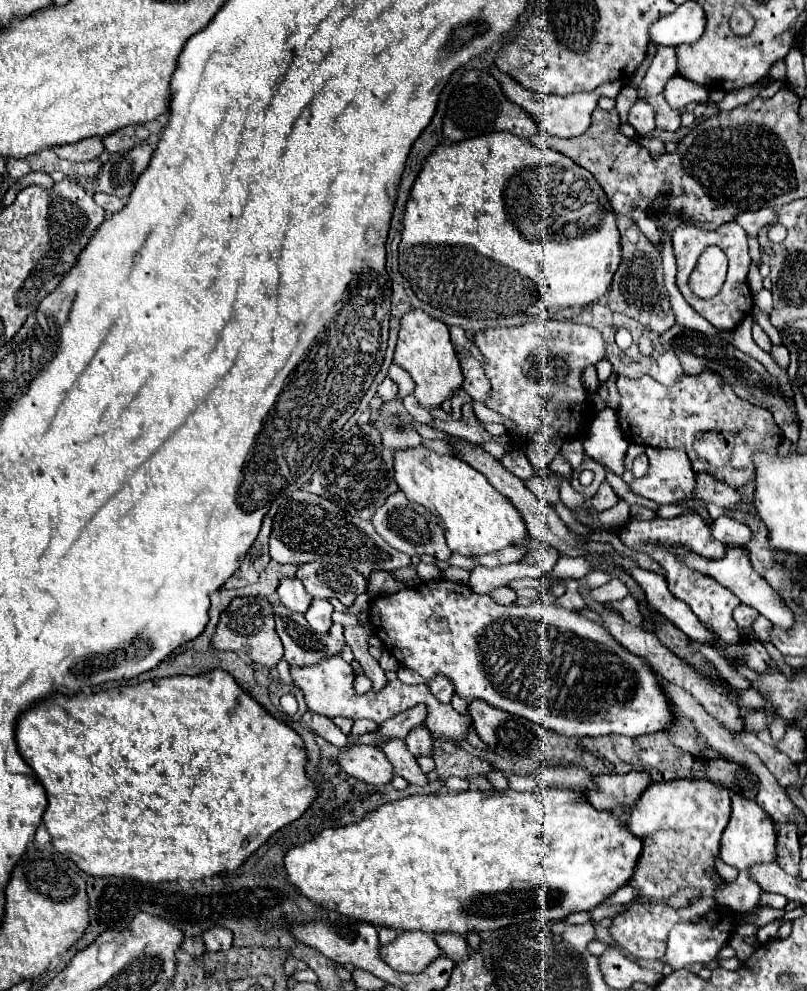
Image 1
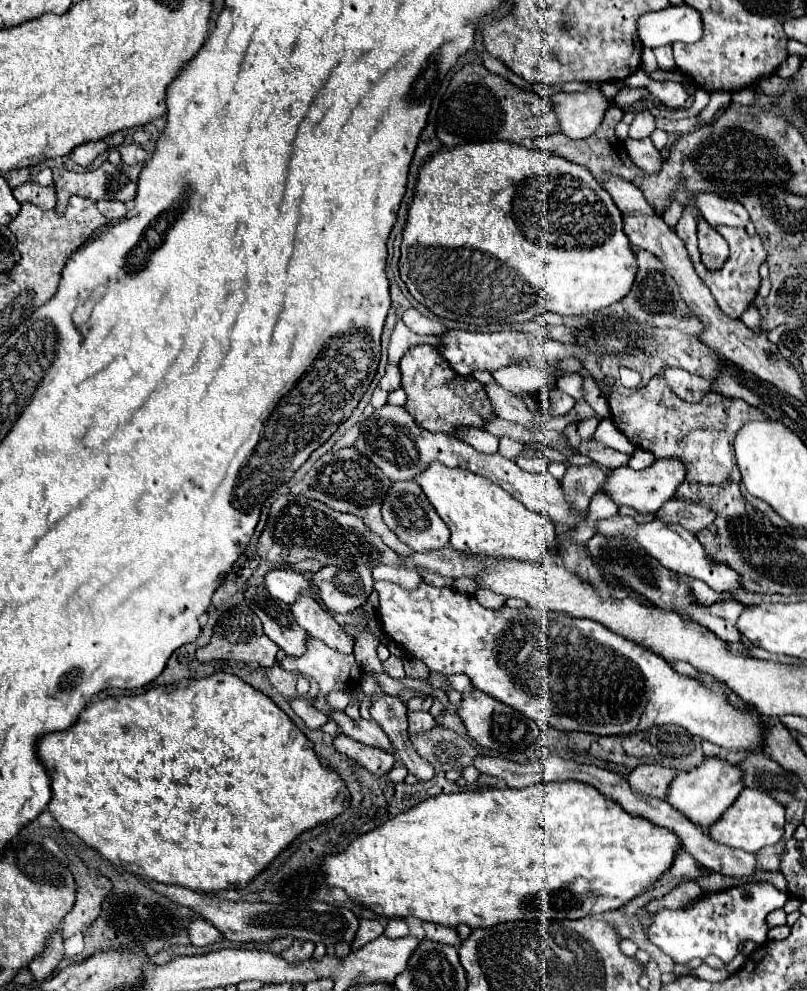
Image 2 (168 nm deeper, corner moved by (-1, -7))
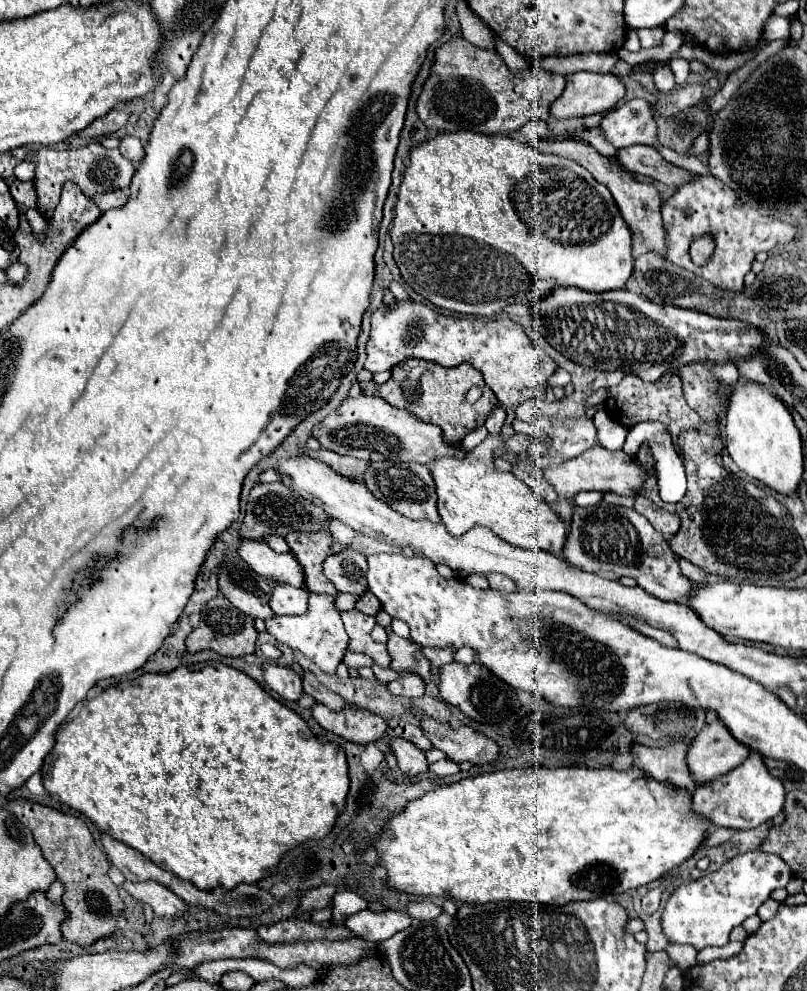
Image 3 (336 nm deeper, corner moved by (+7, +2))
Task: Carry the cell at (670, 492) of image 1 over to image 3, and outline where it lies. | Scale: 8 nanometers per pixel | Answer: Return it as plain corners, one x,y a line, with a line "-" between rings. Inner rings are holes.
600,445
588,449
580,457
564,463
564,465
550,465
544,469
544,479
554,485
558,495
572,499
580,491
600,491
600,493
616,493
620,497
636,497
642,485
648,479
648,471
636,463
636,459
628,457
624,451
610,451

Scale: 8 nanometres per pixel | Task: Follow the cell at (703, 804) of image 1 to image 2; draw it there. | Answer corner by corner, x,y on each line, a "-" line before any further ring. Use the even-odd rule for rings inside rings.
714,756
714,758
704,758
704,762
688,772
680,772
676,780
670,784
668,790
668,802
680,810
688,820
692,820
696,826
710,828
728,806
738,798
738,794
744,788
744,776
742,770
734,764
728,764
726,760

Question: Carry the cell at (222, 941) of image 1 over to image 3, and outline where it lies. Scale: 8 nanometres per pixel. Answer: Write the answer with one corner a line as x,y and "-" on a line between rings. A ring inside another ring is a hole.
126,881
124,889
132,897
148,903
158,917
178,919
178,917
182,917
188,911
186,903
180,897
176,897
172,891
168,891
166,887
162,887
156,881
144,881
144,883
130,883
130,881

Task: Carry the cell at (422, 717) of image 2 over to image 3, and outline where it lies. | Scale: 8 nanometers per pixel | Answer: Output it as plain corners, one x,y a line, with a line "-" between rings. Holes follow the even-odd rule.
400,673
398,681
388,683
388,691
394,697
406,697
406,699
416,699
424,695
424,681
420,677
410,675
410,673

